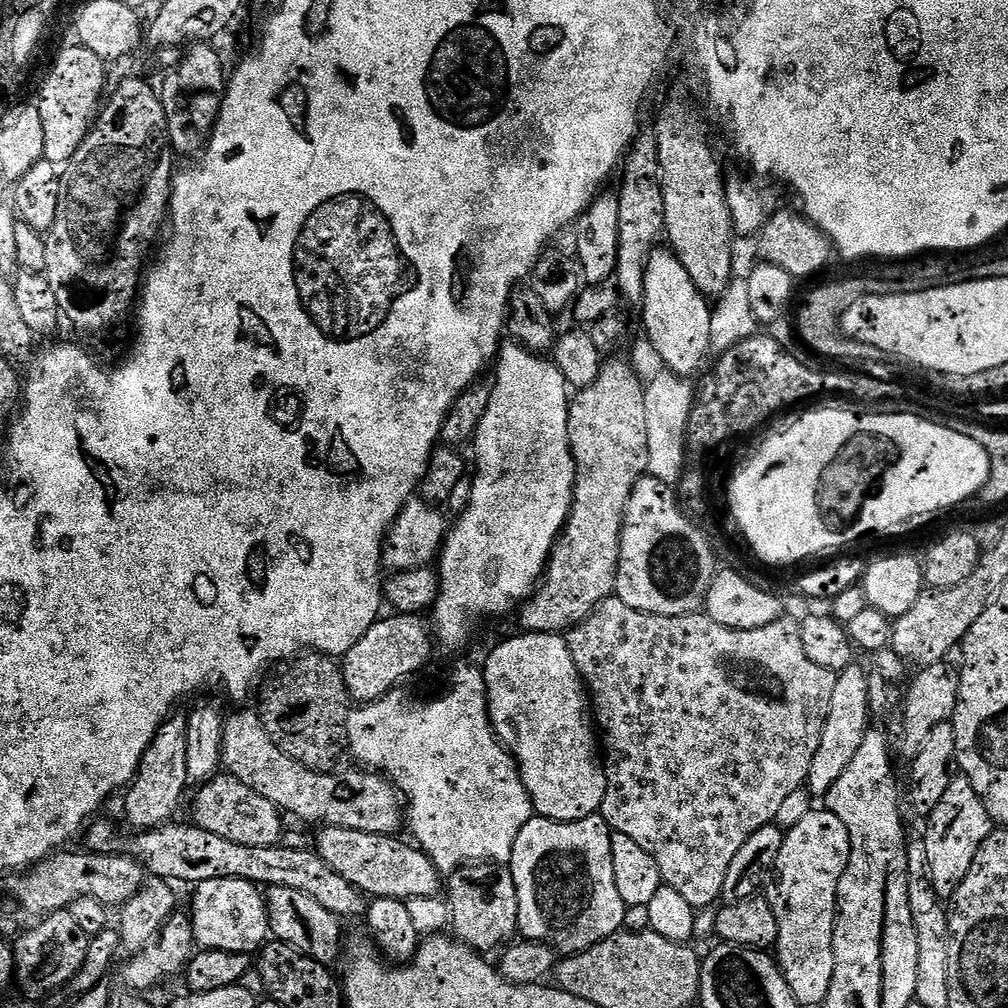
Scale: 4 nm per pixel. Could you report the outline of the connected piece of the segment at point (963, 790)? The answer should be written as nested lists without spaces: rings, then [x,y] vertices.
[[[960,774],[950,782],[950,790],[946,790],[942,802],[934,806],[934,810],[926,818],[926,824],[928,824],[928,829],[924,832],[924,856],[928,859],[926,875],[932,881],[932,888],[937,896],[951,898],[956,895],[958,886],[962,886],[966,874],[970,874],[982,842],[986,842],[986,838],[994,830],[994,821],[967,776]]]

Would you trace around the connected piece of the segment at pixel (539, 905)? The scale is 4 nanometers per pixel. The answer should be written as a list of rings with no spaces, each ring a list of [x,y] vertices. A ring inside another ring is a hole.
[[[599,814],[566,821],[533,815],[526,826],[522,826],[514,842],[510,867],[518,890],[516,926],[523,939],[548,944],[560,954],[571,954],[586,950],[624,928],[626,905],[622,902],[622,894],[618,894],[618,886],[614,886],[612,833]]]

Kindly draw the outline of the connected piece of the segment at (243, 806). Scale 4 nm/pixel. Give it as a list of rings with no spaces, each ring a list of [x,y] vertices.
[[[217,774],[199,785],[196,796],[196,817],[194,823],[210,834],[222,834],[238,846],[274,846],[281,843],[282,813],[274,802],[262,798],[250,786],[238,782],[238,778],[227,774]]]

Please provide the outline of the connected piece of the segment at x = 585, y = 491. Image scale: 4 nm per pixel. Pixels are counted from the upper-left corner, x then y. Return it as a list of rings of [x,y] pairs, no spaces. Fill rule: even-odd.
[[[605,359],[604,368],[600,377],[588,388],[581,388],[575,393],[568,410],[568,437],[572,443],[572,457],[576,459],[578,471],[576,474],[576,494],[572,499],[572,515],[564,526],[563,533],[556,541],[556,547],[552,549],[552,558],[546,569],[546,575],[542,583],[532,593],[530,599],[519,609],[521,629],[529,632],[550,632],[553,634],[564,634],[588,619],[593,612],[599,608],[603,600],[609,599],[616,591],[616,578],[620,571],[620,536],[624,533],[624,515],[628,509],[628,503],[632,497],[636,483],[645,476],[648,471],[647,452],[647,428],[646,428],[646,406],[644,405],[645,385],[636,377],[636,372],[624,360]]]

